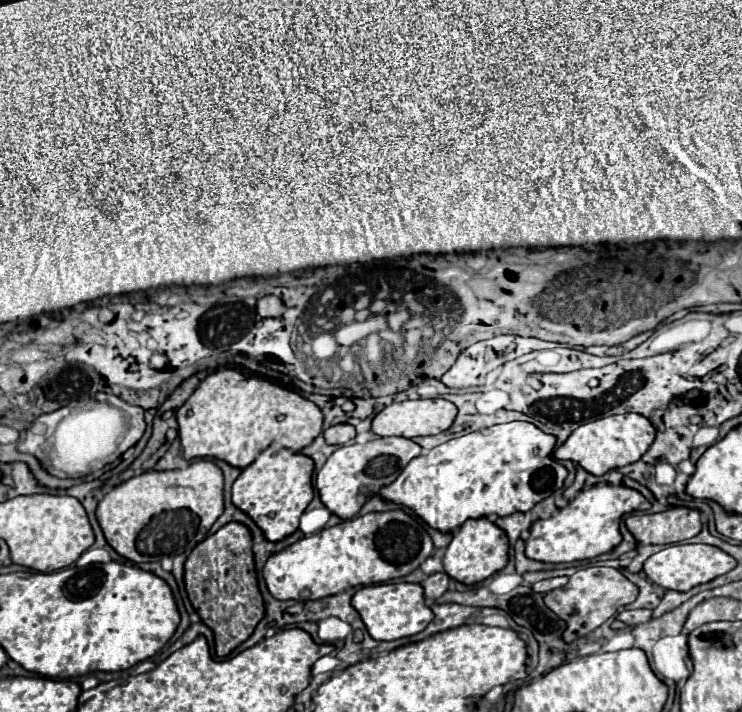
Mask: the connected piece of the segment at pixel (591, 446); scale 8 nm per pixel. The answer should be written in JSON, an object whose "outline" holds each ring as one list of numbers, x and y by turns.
{"outline":[[641,414,607,416,607,418,599,418,599,420,593,420,593,422,579,426,567,438,567,442,561,444,553,452,553,456,557,460,571,460,593,476,603,476,605,472,609,472,613,468,621,468,621,466,637,462,647,452,653,438,655,438,655,428]]}

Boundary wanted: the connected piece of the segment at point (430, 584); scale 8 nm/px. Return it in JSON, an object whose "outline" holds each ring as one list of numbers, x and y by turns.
{"outline":[[445,572,439,574,431,574,425,582,423,582,423,590,425,590,425,598,429,600,437,600,439,596,443,596,449,588,449,576]]}

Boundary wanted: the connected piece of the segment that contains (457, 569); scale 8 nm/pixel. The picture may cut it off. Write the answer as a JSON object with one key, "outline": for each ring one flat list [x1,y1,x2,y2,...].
{"outline":[[479,518,479,520,467,520,457,532,453,532,453,540,445,550,443,564,445,572,467,586,481,584,483,580,491,578,495,572,501,572,509,560,509,538,501,528,497,528,491,520]]}

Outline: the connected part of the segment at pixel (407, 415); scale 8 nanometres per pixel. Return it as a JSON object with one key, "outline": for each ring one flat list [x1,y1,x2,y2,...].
{"outline":[[435,398,435,400,405,400,393,402,391,406,383,408,375,418,371,430,377,436,403,436,403,438,417,438,417,436,433,436,445,432,457,418,457,408,453,402]]}

